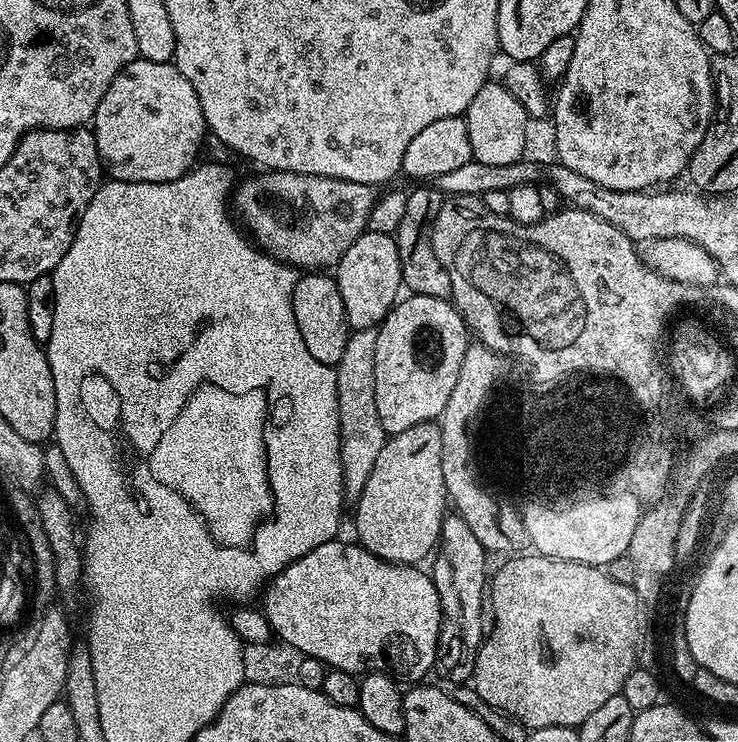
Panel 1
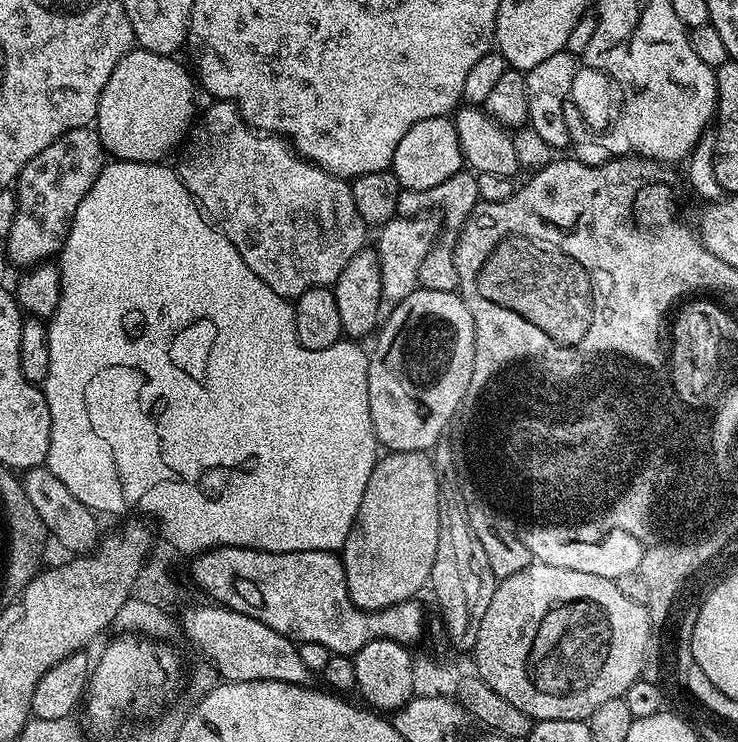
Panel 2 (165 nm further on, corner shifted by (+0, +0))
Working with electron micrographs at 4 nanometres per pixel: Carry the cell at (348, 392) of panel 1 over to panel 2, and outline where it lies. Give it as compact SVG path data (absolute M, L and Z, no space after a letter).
M422 214L416 218L396 217L390 222L381 225L379 229L378 242L375 246L379 258L379 273L381 275L382 287L381 297L378 300L377 317L380 324L389 320L390 314L394 312L398 304L414 292L418 286L418 266L432 247L438 230L437 222Z

